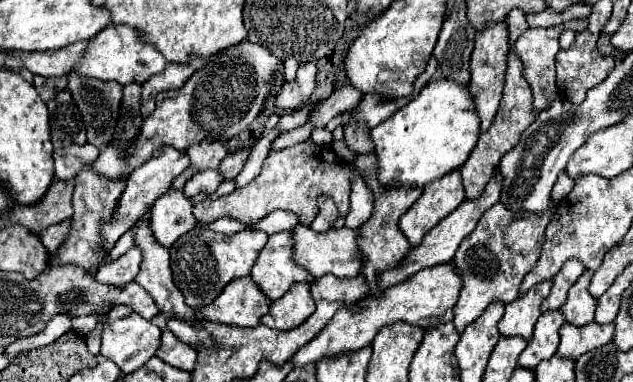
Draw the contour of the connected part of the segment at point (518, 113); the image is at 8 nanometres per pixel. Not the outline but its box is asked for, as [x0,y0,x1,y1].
[461,53,535,201]

